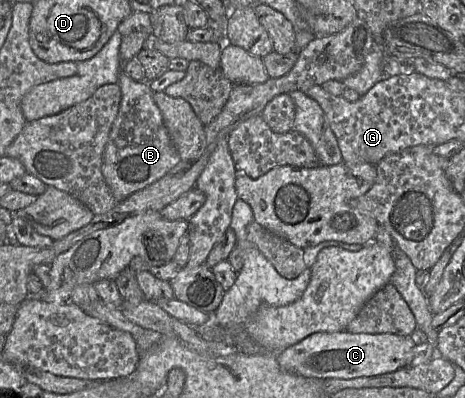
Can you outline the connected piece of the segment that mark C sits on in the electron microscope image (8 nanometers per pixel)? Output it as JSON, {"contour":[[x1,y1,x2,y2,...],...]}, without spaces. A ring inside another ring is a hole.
{"contour":[[316,332,284,349,277,361,283,370,307,378,350,379,381,375,410,365,414,346,409,336,391,333]]}

